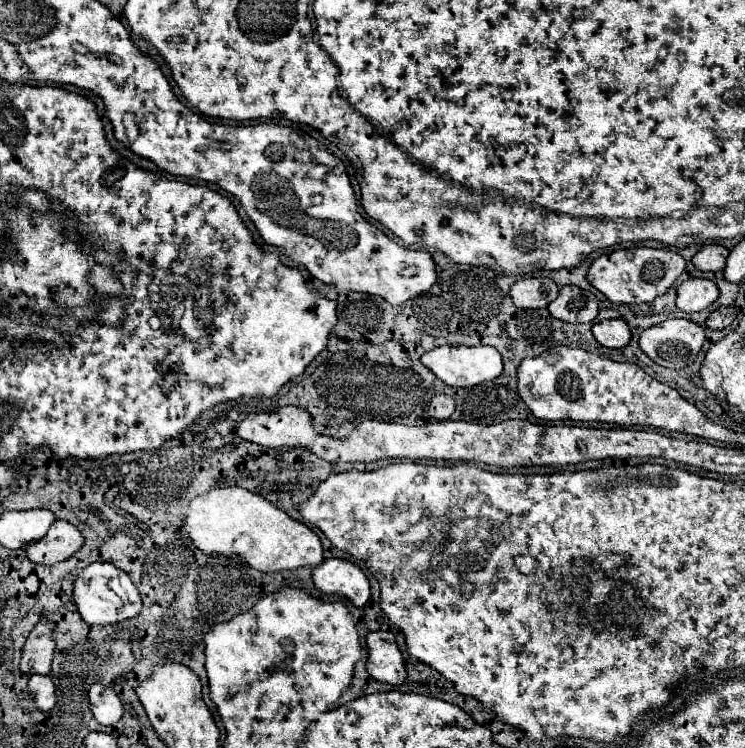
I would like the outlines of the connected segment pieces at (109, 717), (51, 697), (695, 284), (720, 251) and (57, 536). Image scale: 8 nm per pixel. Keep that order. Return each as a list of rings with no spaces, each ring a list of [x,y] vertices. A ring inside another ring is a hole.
[[[93,684],[89,688],[89,702],[93,718],[103,726],[115,726],[123,716],[123,704],[119,696],[113,692],[113,688],[107,688],[103,684]]]
[[[31,676],[29,678],[29,694],[33,696],[39,710],[49,712],[55,706],[55,686],[51,676]]]
[[[689,278],[677,288],[677,308],[683,312],[699,312],[711,306],[719,296],[715,282],[707,278]]]
[[[707,244],[703,246],[695,256],[693,256],[693,264],[697,270],[701,272],[717,272],[725,268],[725,260],[729,256],[729,250],[725,246],[719,244]]]
[[[57,520],[49,528],[49,534],[45,534],[45,538],[27,546],[27,556],[31,562],[51,566],[73,556],[83,546],[83,542],[83,534],[73,524]]]

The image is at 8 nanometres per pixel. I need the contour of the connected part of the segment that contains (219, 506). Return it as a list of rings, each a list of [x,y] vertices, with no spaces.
[[[241,486],[209,490],[207,494],[191,500],[183,528],[187,530],[197,550],[221,556],[237,554],[259,572],[297,570],[301,566],[317,566],[323,560],[321,540],[311,528],[289,518],[269,500]]]

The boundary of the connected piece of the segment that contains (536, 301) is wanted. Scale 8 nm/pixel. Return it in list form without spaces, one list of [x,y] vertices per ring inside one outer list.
[[[519,278],[511,286],[511,298],[517,308],[545,308],[559,294],[559,288],[549,278]]]

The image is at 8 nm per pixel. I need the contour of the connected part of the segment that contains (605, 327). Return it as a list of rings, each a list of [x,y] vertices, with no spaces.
[[[615,318],[615,320],[603,320],[593,324],[593,336],[601,346],[623,348],[631,340],[631,330],[623,318]]]

